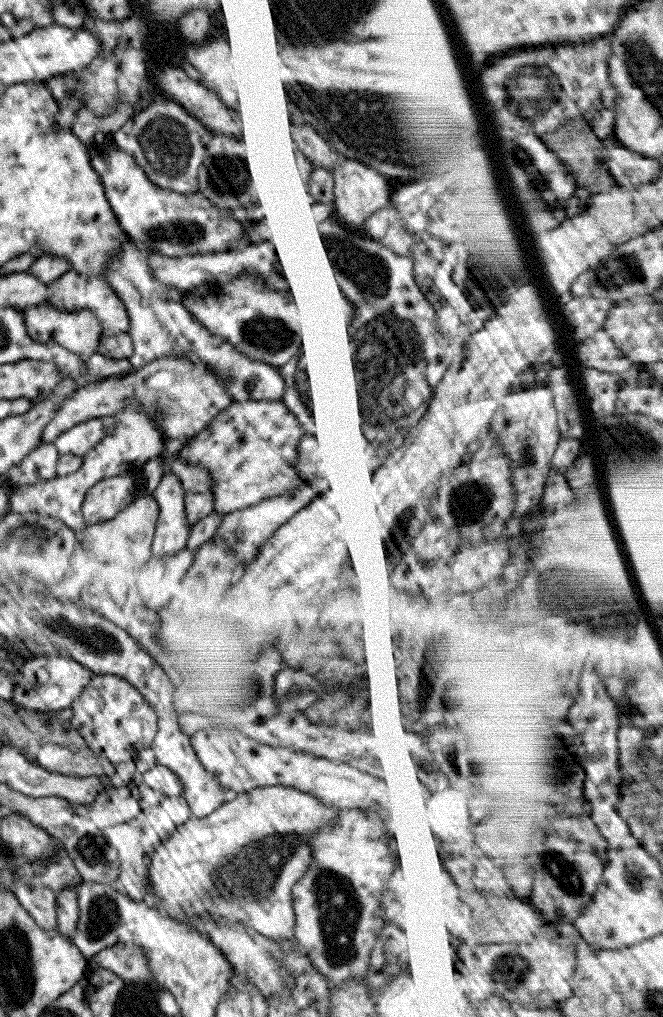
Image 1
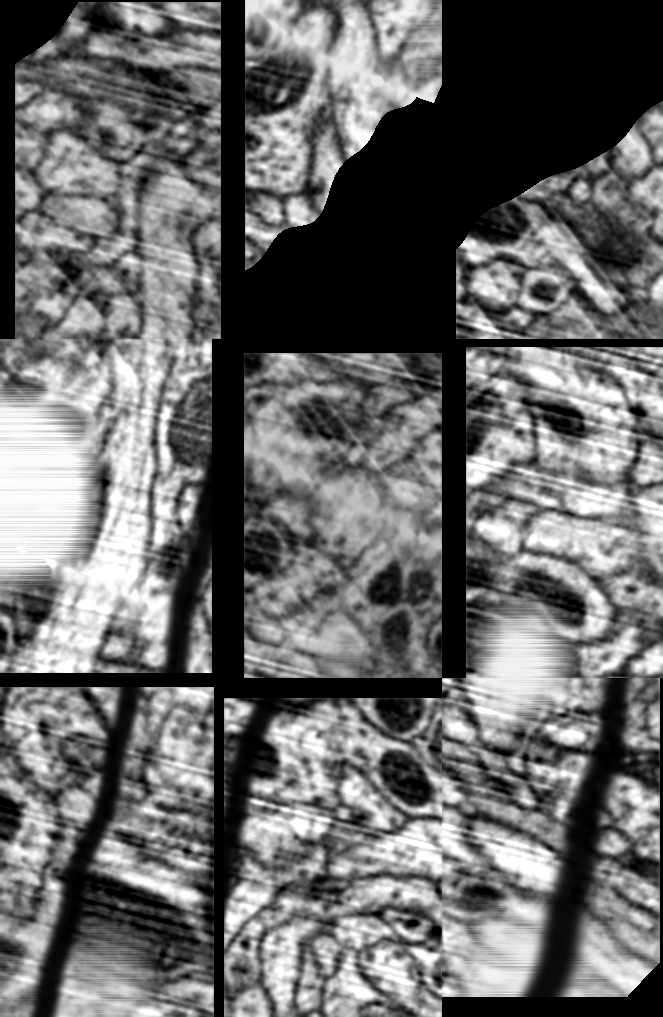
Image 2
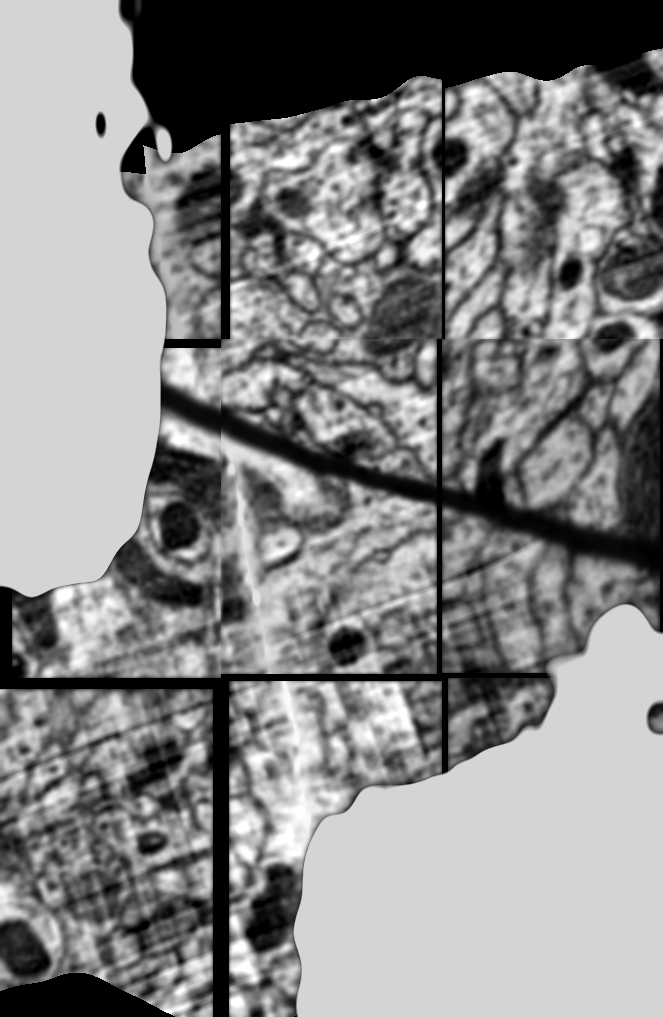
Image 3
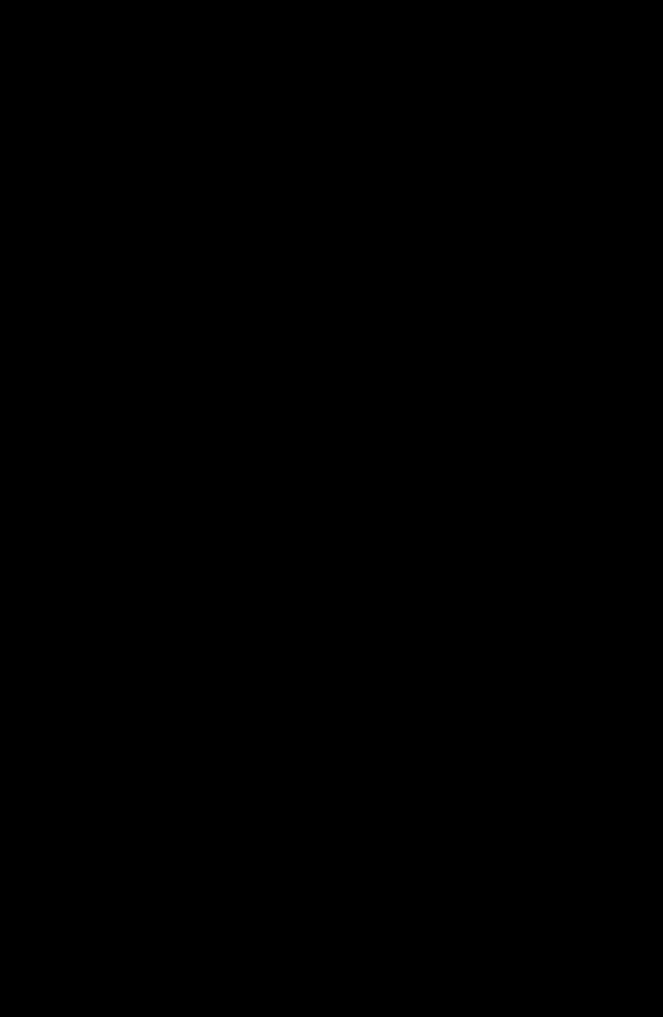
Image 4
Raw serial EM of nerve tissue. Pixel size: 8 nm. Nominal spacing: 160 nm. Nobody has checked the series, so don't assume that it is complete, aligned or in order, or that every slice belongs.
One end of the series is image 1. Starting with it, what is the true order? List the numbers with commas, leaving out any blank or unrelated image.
1, 2, 3

